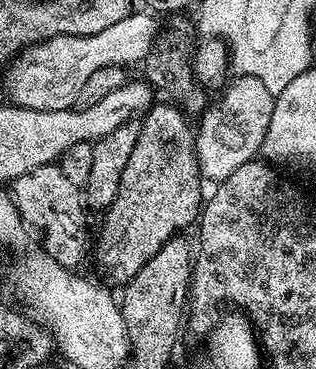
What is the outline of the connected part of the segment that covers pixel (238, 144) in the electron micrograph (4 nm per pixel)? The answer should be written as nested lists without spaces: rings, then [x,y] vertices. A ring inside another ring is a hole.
[[[238,76],[225,85],[218,101],[216,98],[201,114],[201,126],[198,124],[195,129],[197,162],[201,165],[202,174],[209,176],[210,173],[214,182],[219,183],[231,175],[235,167],[243,167],[243,163],[260,154],[267,135],[267,123],[271,123],[274,96],[257,77]]]

